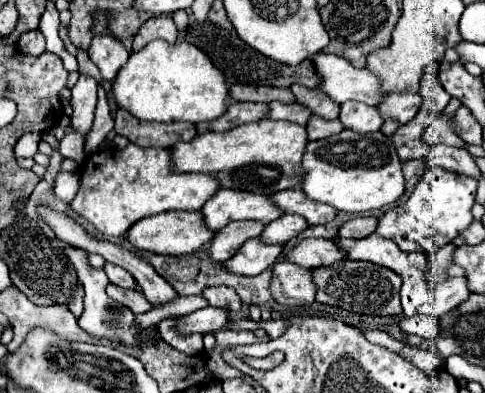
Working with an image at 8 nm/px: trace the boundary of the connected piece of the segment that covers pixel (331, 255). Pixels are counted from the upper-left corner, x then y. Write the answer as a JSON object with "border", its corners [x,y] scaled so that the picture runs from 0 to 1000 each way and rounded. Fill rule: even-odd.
{"border":[[[627,608],[606,628],[606,639],[594,644],[594,664],[635,684],[689,674],[709,659],[709,639],[693,623],[689,608]]]}

